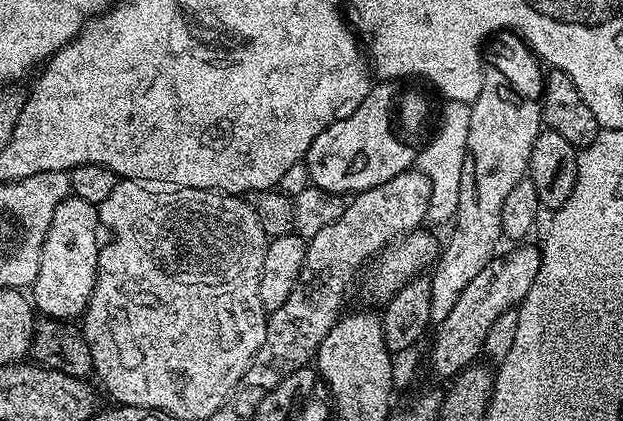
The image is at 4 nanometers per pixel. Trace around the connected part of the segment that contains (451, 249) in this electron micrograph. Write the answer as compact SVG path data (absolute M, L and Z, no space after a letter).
M490 69L482 72L479 92L470 109L461 201L457 201L451 236L442 244L429 275L429 317L435 325L449 317L469 281L473 281L500 250L499 239L504 238L501 209L505 209L505 197L509 197L517 181L527 178L529 153L533 153L533 141L537 141L541 130L540 104L534 99L523 99L501 73Z

